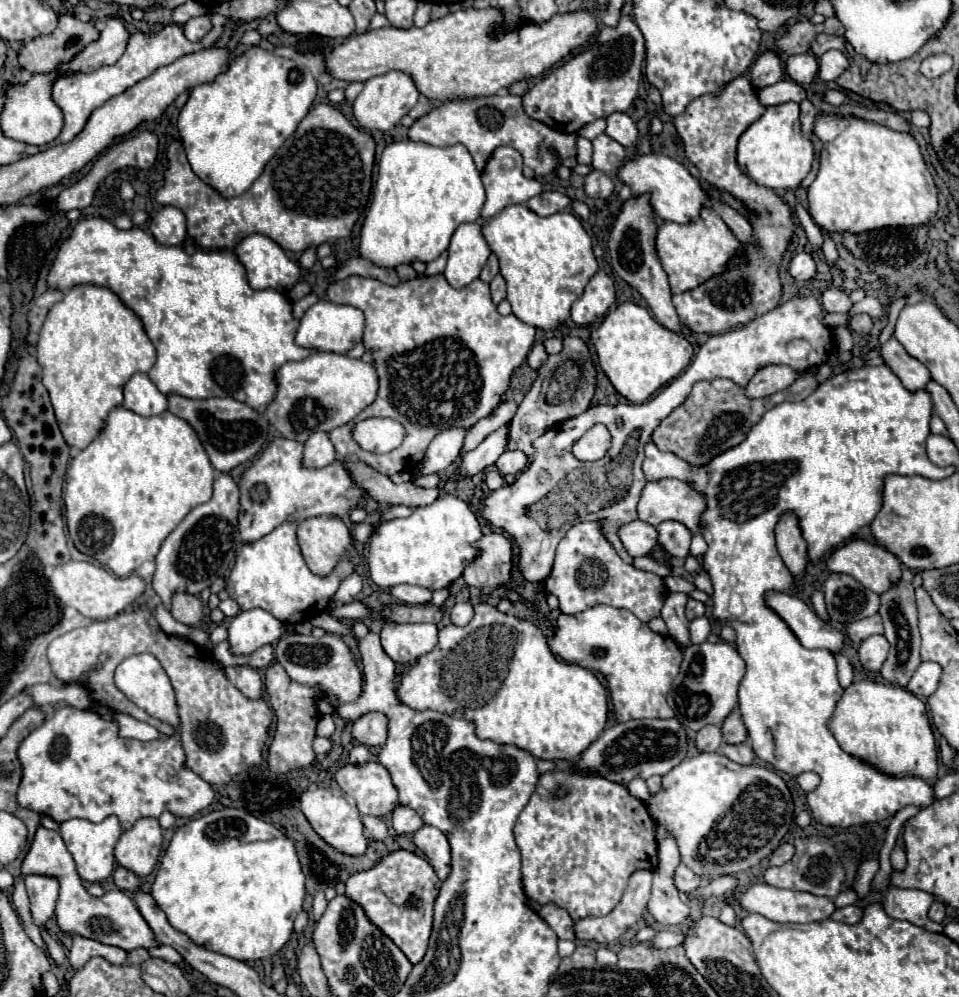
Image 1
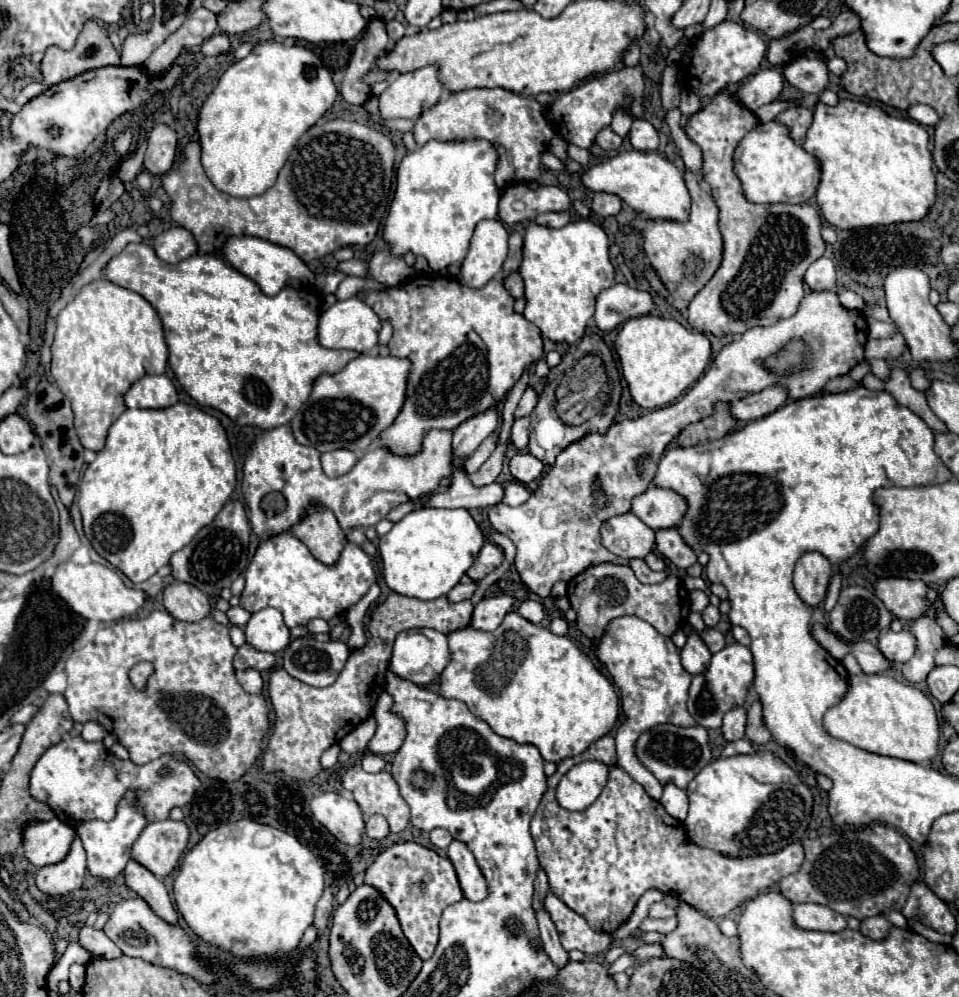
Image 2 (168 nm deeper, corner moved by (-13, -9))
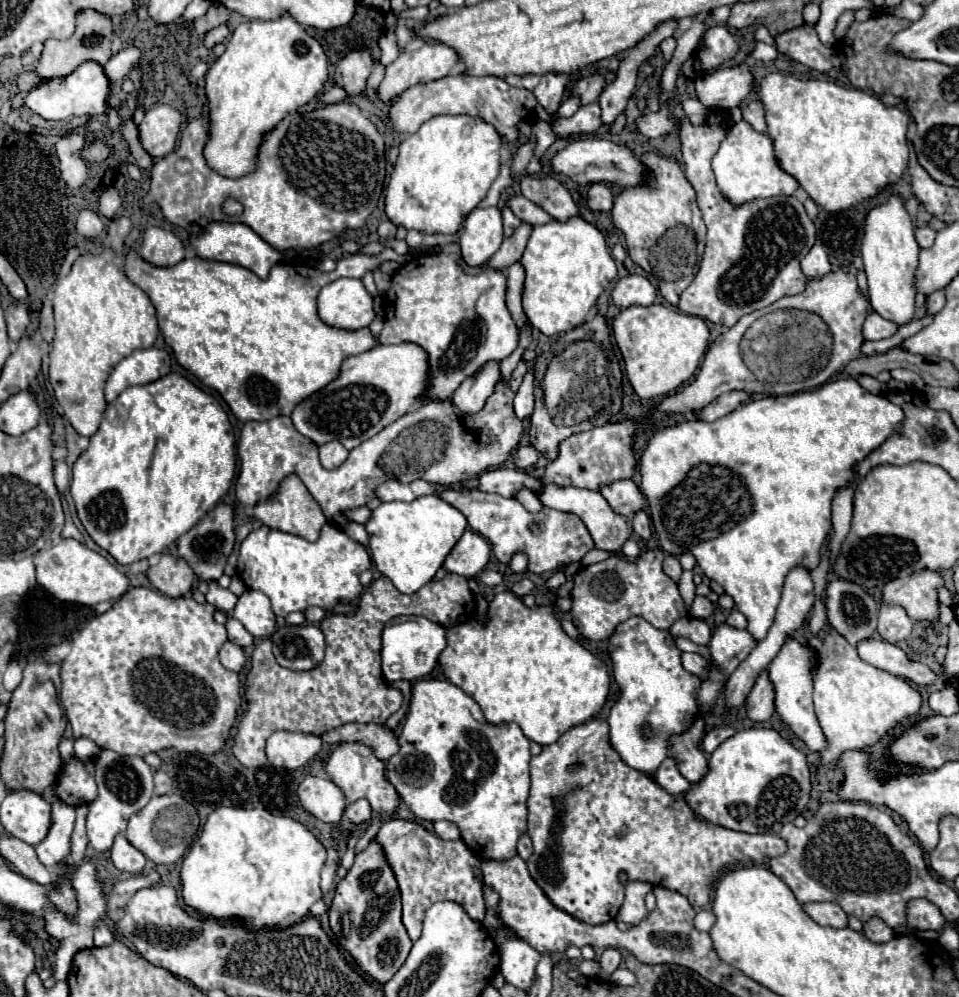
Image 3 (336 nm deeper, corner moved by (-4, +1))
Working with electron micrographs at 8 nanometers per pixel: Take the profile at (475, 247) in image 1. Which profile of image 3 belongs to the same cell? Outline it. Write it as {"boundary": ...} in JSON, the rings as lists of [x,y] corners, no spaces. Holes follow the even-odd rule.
{"boundary":[[[476,207],[460,235],[462,259],[468,265],[482,265],[502,245],[502,215],[496,207]]]}

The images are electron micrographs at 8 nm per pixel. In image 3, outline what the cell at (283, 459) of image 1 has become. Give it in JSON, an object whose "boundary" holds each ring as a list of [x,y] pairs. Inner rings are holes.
{"boundary":[[[498,383],[488,405],[472,417],[460,413],[450,401],[422,403],[418,409],[406,413],[392,425],[384,427],[378,435],[352,449],[348,459],[334,471],[320,465],[316,443],[300,435],[290,417],[278,415],[262,423],[248,421],[238,439],[240,473],[236,479],[236,497],[242,505],[254,507],[274,495],[276,487],[288,475],[298,475],[330,519],[336,513],[368,505],[366,485],[362,485],[368,479],[394,477],[404,483],[424,479],[436,485],[464,483],[488,467],[498,467],[510,457],[512,449],[518,447],[522,421],[514,415],[512,399],[512,391]]]}

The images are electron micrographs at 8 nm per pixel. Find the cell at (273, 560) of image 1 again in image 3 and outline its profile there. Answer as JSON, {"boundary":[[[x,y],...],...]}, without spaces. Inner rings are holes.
{"boundary":[[[330,523],[324,525],[320,539],[314,543],[310,543],[302,537],[296,537],[296,535],[290,535],[290,533],[278,531],[278,529],[266,529],[266,525],[262,525],[260,529],[254,529],[242,541],[240,557],[238,557],[238,575],[244,581],[244,585],[248,589],[256,589],[256,591],[262,591],[264,595],[268,595],[268,599],[272,601],[274,613],[280,617],[286,617],[292,611],[306,611],[312,605],[318,605],[318,607],[330,611],[338,601],[354,603],[364,591],[364,587],[358,581],[358,575],[366,569],[370,569],[370,557],[368,557],[366,547]]]}

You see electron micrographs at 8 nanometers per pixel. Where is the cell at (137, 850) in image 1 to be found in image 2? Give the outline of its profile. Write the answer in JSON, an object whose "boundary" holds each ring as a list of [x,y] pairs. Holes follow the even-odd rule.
{"boundary":[[[165,819],[147,823],[139,839],[133,843],[131,857],[157,877],[167,877],[187,851],[189,827],[185,821]]]}

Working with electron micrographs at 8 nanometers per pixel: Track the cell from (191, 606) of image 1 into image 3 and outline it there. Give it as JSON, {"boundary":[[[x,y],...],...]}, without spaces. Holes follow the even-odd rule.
{"boundary":[[[162,555],[160,561],[146,571],[146,577],[166,597],[188,595],[196,583],[192,569],[188,569],[176,555]]]}

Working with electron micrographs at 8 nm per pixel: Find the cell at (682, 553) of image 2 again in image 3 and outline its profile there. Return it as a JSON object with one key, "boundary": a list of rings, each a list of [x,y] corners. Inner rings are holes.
{"boundary":[[[640,511],[640,513],[636,513],[636,515],[632,517],[632,525],[634,525],[634,531],[636,531],[644,541],[648,541],[648,539],[652,537],[650,519],[648,519],[648,515],[646,515],[644,511]]]}

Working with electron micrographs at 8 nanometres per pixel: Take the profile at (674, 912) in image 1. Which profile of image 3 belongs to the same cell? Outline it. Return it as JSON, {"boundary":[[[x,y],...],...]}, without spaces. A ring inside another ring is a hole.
{"boundary":[[[634,881],[634,883],[628,883],[626,885],[626,899],[620,907],[620,913],[616,919],[620,921],[626,921],[630,925],[638,925],[642,923],[646,917],[648,917],[648,909],[644,905],[644,897],[646,893],[652,891],[652,885],[650,883],[642,883],[642,881]]]}

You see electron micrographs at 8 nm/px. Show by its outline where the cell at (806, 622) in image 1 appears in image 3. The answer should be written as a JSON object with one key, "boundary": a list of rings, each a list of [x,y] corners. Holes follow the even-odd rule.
{"boundary":[[[878,637],[864,639],[856,645],[856,651],[862,661],[866,661],[878,669],[884,669],[892,675],[904,677],[918,685],[934,683],[932,669],[928,669],[920,661],[908,659],[908,655],[900,647],[896,647],[884,639],[878,639]]]}

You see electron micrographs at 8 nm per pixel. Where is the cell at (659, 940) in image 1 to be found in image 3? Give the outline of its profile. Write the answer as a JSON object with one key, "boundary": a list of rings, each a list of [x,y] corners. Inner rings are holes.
{"boundary":[[[606,949],[606,951],[602,953],[602,957],[600,957],[602,971],[600,971],[598,977],[602,977],[604,981],[608,981],[610,973],[620,965],[620,961],[622,961],[622,953],[620,953],[618,949]]]}

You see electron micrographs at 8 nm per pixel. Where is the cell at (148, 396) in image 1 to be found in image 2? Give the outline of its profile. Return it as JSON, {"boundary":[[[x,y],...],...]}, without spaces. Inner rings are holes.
{"boundary":[[[143,375],[125,393],[127,407],[161,409],[177,403],[177,389],[167,375]]]}

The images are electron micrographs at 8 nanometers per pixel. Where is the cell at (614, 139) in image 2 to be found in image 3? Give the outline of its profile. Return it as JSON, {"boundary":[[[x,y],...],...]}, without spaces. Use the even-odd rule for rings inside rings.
{"boundary":[[[592,103],[592,105],[584,105],[580,107],[572,117],[562,119],[558,117],[552,123],[552,131],[556,137],[566,137],[566,135],[574,135],[574,133],[586,133],[592,135],[602,127],[602,119],[600,119],[600,105]]]}

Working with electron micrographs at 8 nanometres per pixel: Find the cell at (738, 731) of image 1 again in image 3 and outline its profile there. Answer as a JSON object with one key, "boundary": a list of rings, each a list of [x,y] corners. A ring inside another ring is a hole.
{"boundary":[[[762,671],[746,699],[746,715],[750,721],[766,723],[774,713],[774,691],[768,679],[768,671]]]}

